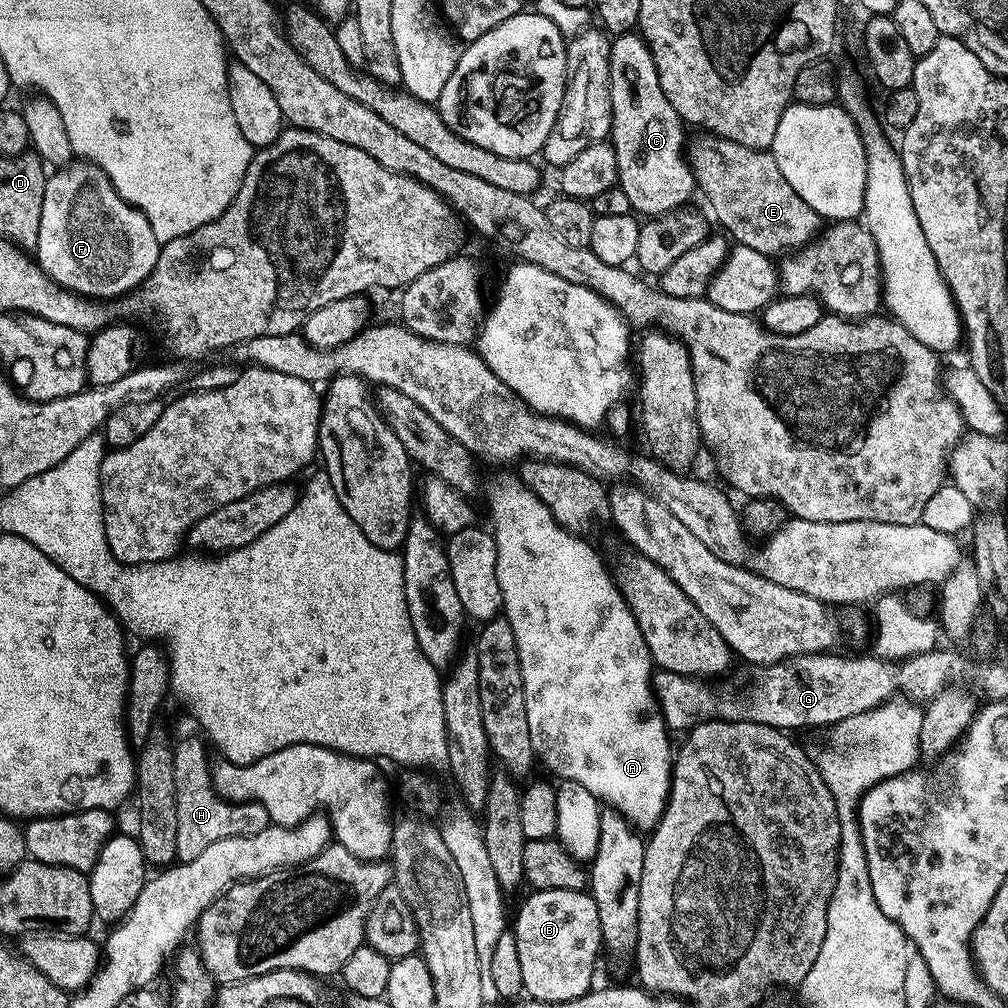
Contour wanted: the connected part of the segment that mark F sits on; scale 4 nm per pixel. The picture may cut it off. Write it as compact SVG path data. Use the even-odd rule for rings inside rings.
M80 158L64 167L57 167L47 177L34 259L55 284L97 302L115 301L137 291L148 279L158 262L160 245L160 240L154 238L154 230L150 230L146 214L120 197L99 164L89 164Z

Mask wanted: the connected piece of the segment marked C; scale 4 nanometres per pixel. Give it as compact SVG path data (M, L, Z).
M635 31L617 35L612 40L610 58L610 78L612 79L612 131L610 143L616 151L620 178L618 186L630 198L633 213L651 218L663 212L675 212L689 203L692 192L697 191L696 178L686 155L686 125L684 119L674 110L670 98L662 90L658 70L654 64L652 51L643 35Z

